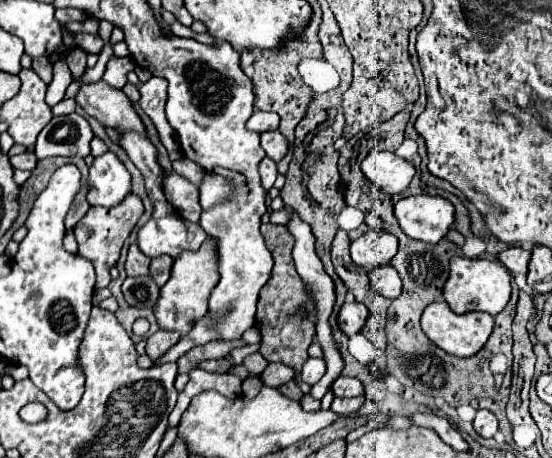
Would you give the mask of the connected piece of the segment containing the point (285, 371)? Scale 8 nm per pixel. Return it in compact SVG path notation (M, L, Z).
M269 364L269 366L265 368L265 372L261 374L263 382L265 382L267 386L275 386L275 388L281 386L281 384L287 384L293 376L295 376L293 370L287 368L287 366L283 366L283 364Z

